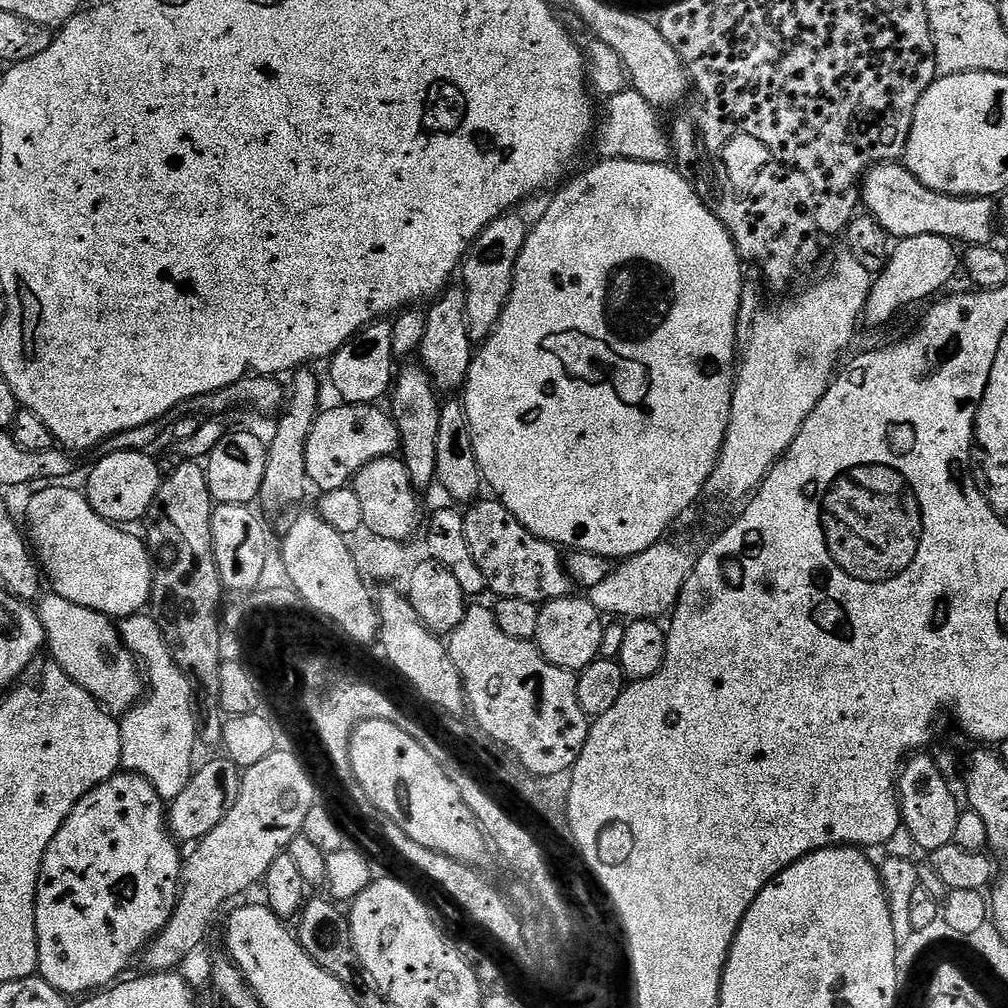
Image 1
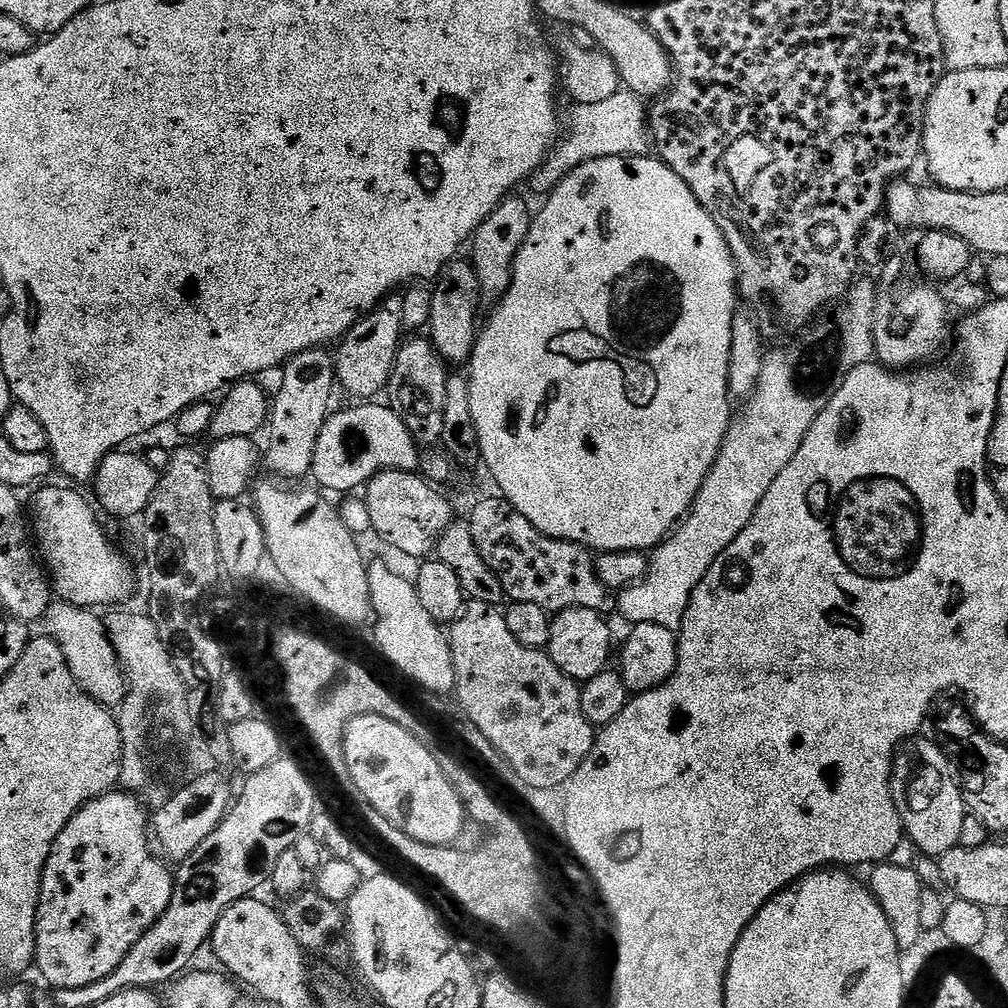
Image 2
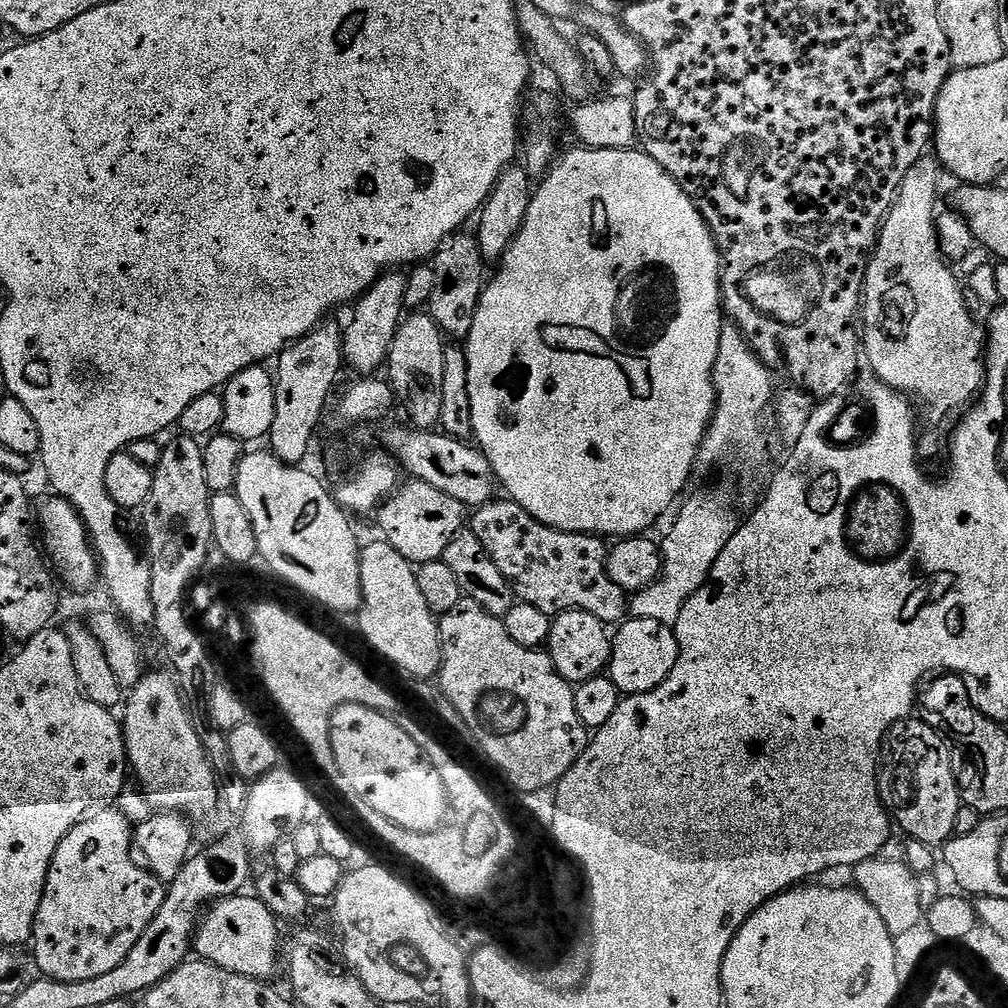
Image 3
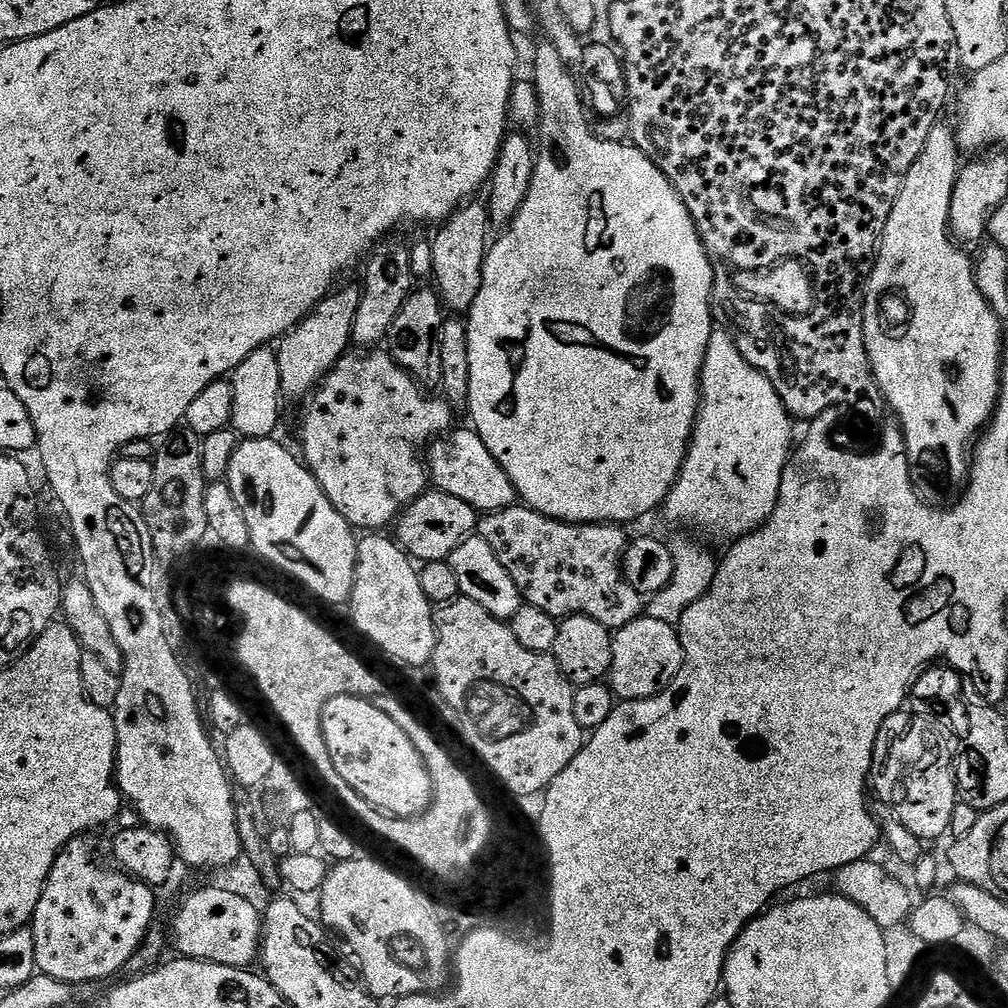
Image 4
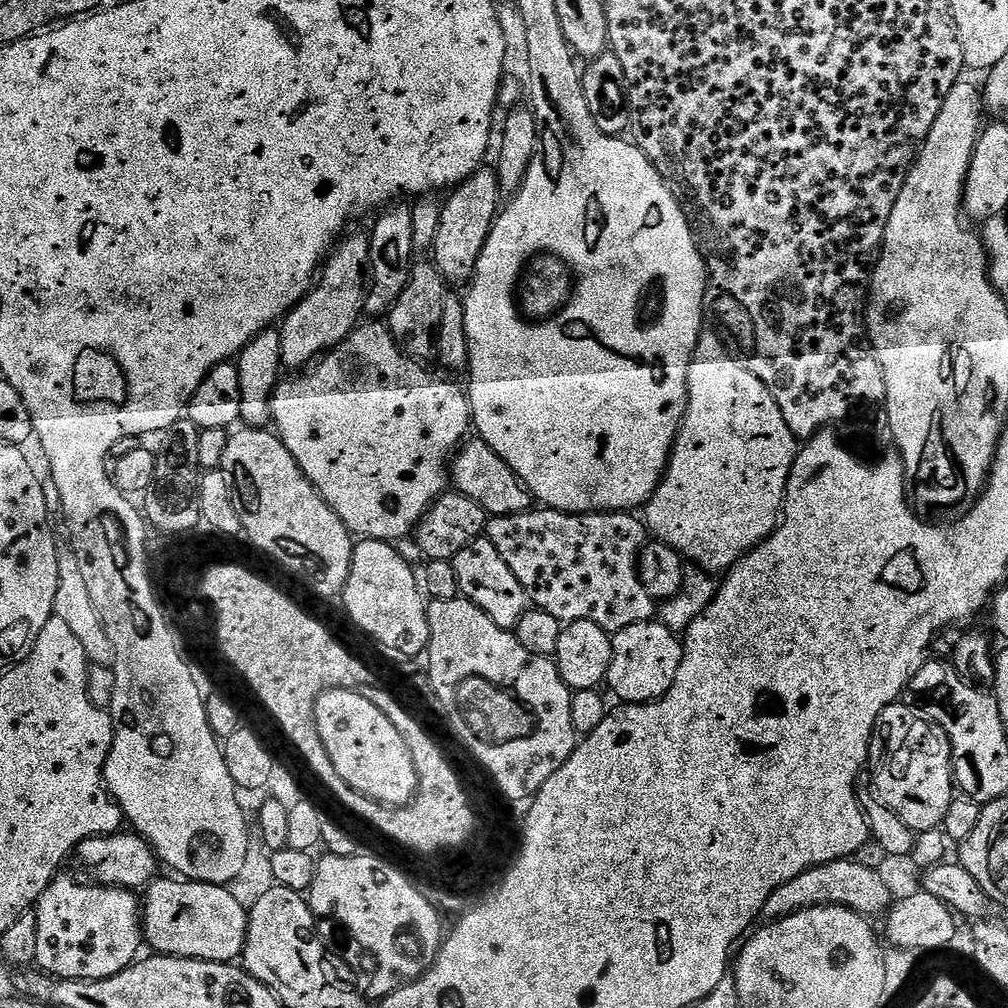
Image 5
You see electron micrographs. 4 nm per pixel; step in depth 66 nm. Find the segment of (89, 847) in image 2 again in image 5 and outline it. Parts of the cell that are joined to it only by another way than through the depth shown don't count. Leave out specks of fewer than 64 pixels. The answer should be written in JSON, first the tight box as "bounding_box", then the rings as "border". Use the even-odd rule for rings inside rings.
{"bounding_box":[34,875,142,980],"border":[[[57,875],[34,905],[38,918],[35,967],[57,980],[105,980],[135,964],[140,944],[142,948],[141,897],[127,888],[75,884],[64,875]]]}

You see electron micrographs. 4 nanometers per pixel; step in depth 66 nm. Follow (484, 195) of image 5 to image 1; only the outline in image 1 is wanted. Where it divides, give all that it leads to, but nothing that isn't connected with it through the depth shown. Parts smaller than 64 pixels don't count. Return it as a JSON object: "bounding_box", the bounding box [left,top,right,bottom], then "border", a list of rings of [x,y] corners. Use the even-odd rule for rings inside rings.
{"bounding_box":[419,287,474,393],"border":[[[449,287],[443,295],[431,301],[430,307],[432,309],[427,309],[424,317],[426,334],[422,338],[419,359],[441,393],[463,389],[474,355],[474,341],[468,334],[463,287]]]}

